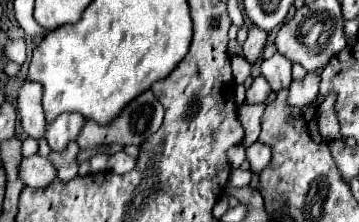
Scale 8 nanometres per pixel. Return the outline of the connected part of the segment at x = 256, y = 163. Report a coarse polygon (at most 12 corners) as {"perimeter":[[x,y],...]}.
{"perimeter":[[259,141],[247,147],[253,173],[271,161],[271,147]]}

